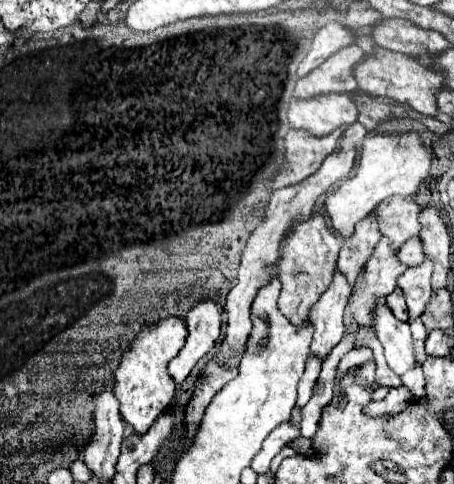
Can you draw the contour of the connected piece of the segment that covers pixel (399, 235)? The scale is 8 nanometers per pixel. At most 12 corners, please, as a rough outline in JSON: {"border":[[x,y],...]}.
{"border":[[411,198],[375,210],[379,232],[399,252],[419,234],[421,208]]}

